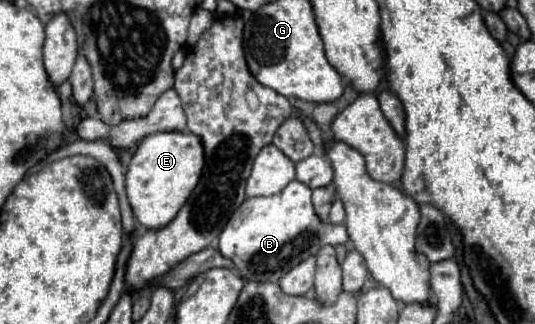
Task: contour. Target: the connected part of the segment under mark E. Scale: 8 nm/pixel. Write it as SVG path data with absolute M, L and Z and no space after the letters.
M159 132L143 138L129 158L125 190L135 220L147 230L167 226L199 182L203 170L203 144L189 132Z

